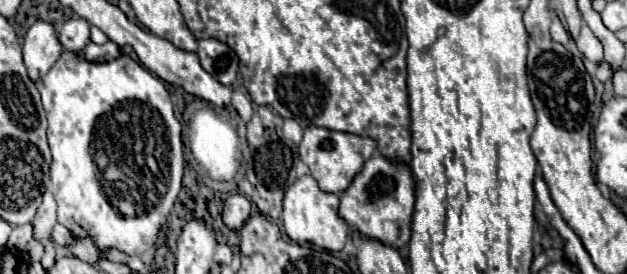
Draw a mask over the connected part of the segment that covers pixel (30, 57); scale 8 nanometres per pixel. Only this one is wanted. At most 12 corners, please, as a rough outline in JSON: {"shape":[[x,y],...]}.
{"shape":[[37,20],[23,38],[33,80],[45,76],[63,46],[49,22]]}

